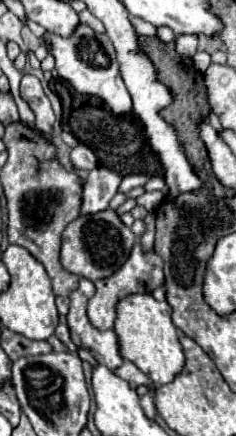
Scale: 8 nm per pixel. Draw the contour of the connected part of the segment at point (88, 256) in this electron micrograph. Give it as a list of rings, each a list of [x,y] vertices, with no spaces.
[[[104,209],[102,213],[94,215],[80,215],[62,233],[60,261],[66,271],[78,277],[86,277],[90,281],[104,279],[126,263],[134,241],[136,241],[134,233],[120,221],[114,209]]]

